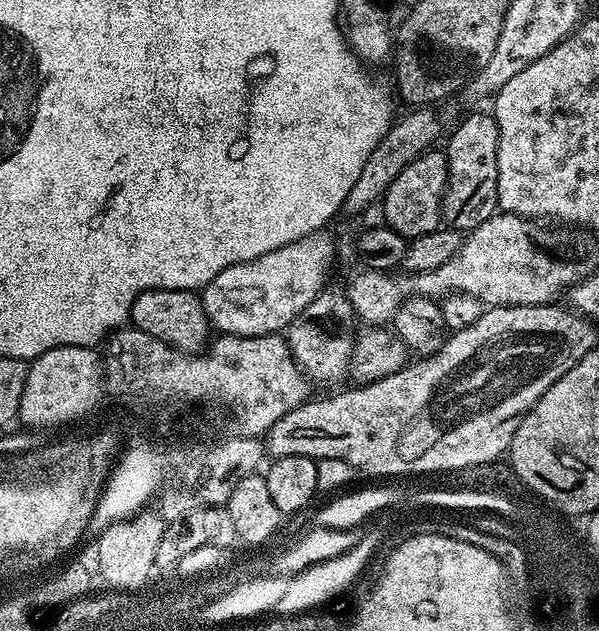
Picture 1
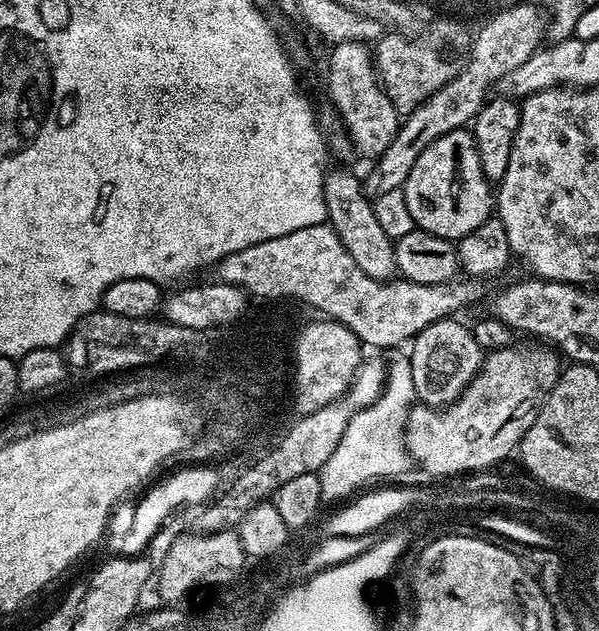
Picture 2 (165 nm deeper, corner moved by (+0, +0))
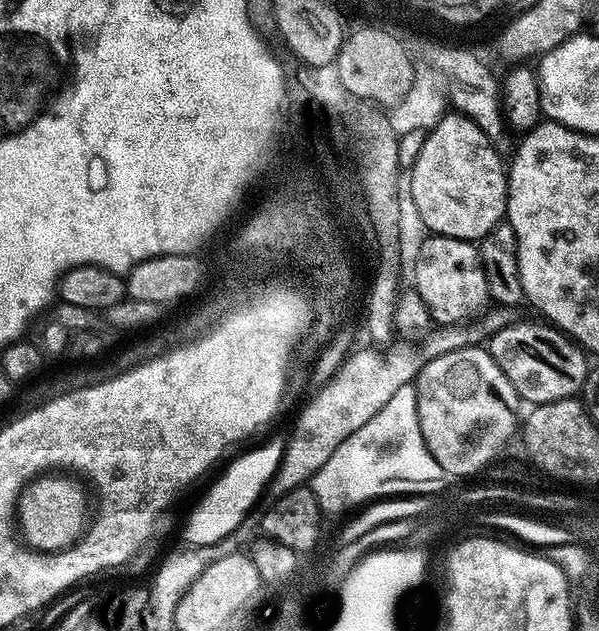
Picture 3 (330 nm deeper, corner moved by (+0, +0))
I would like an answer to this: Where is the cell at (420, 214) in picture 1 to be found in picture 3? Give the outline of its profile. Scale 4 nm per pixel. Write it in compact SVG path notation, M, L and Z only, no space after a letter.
M455 110L443 115L425 135L422 150L410 170L410 185L415 205L429 233L479 242L505 219L508 211L508 174L505 161L500 161L496 147L469 116L462 116Z

